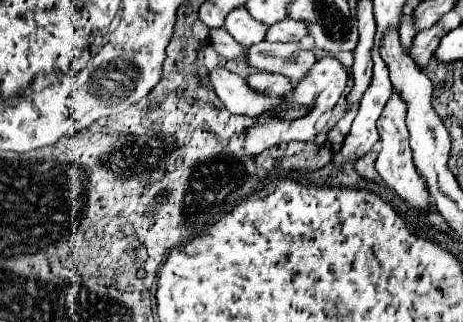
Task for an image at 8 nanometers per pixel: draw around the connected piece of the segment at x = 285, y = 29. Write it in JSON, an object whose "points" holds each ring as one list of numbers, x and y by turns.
{"points":[[283,19,269,27,267,41,301,41,307,33,309,33,309,29,303,21]]}

